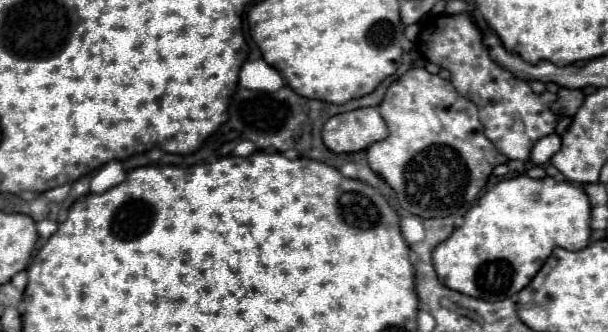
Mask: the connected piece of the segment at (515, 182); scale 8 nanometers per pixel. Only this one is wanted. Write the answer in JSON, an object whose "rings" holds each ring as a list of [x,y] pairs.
{"rings":[[[526,174],[502,180],[466,212],[464,224],[436,246],[432,254],[436,274],[448,288],[472,298],[496,302],[516,296],[544,266],[554,248],[582,250],[588,246],[590,212],[588,194],[572,182],[558,182],[550,176],[534,180]]]}

